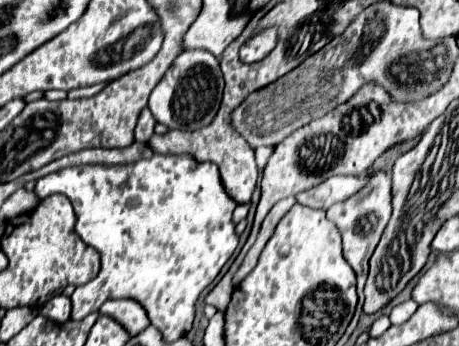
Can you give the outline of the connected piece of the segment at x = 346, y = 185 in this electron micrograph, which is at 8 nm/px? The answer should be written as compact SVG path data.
M330 177L318 187L296 195L296 201L314 209L328 209L336 201L344 201L366 185L366 179L360 177Z

